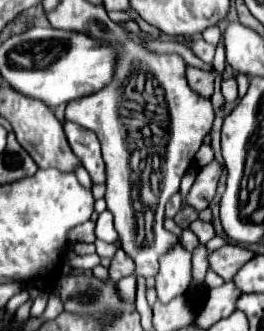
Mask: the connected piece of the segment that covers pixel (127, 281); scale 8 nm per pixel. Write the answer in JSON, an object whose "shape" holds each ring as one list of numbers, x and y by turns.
{"shape":[[134,276,122,278,122,280,118,282,118,292,120,292,122,301,134,303,136,296,136,278,134,278]]}

